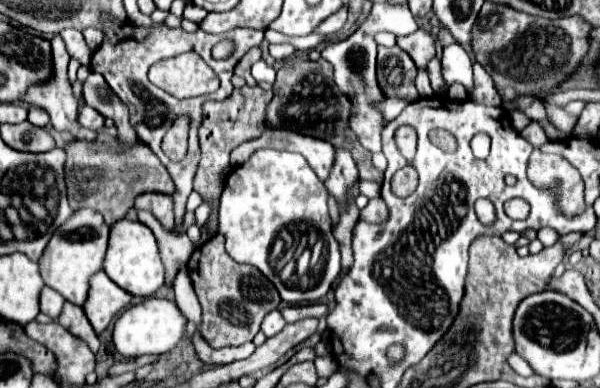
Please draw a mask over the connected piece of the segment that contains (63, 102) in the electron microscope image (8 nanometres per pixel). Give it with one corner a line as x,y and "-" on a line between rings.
54,35
54,39
50,43
52,43
56,77
48,85
32,87
24,101
28,105
46,109
56,131
68,131
74,139
92,143
98,137
98,133
88,131
82,125
78,125
78,109
76,109
76,101
72,97
72,89
70,89
70,81
68,81
70,55
66,51
64,39
60,35

